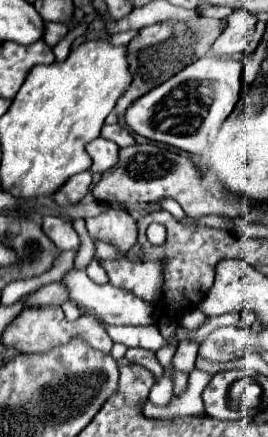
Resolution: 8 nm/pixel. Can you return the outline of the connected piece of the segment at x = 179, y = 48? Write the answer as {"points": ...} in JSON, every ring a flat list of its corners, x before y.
{"points":[[195,17,187,23,157,23,143,27,141,33,129,43,129,69,133,73,133,83,127,89,127,93,117,101,115,113,123,119,125,111,145,93,161,85,163,81,171,79,175,73,185,69,185,65,191,65,193,61,207,55,213,41,221,33,221,23,217,19,207,17]]}

